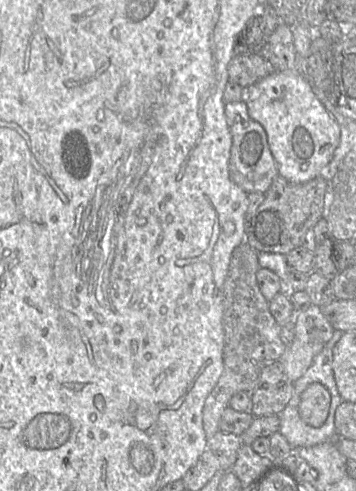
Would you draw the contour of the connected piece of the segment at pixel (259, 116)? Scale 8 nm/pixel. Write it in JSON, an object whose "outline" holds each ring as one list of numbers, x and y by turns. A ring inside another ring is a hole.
{"outline":[[274,71,246,90,245,102,250,117,260,123,267,135,270,151,277,165,278,175,295,184,305,183,324,170,340,142,340,125,324,108,311,84,299,73]]}

